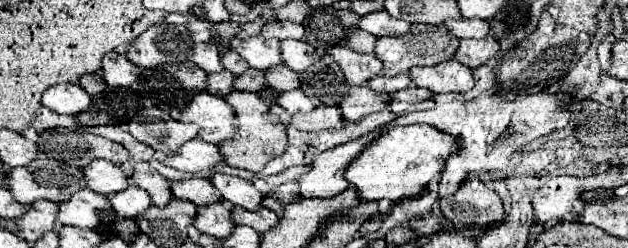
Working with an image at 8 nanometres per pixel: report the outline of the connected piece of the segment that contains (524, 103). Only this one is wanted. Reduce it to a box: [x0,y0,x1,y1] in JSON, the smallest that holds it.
[385,91,569,197]

